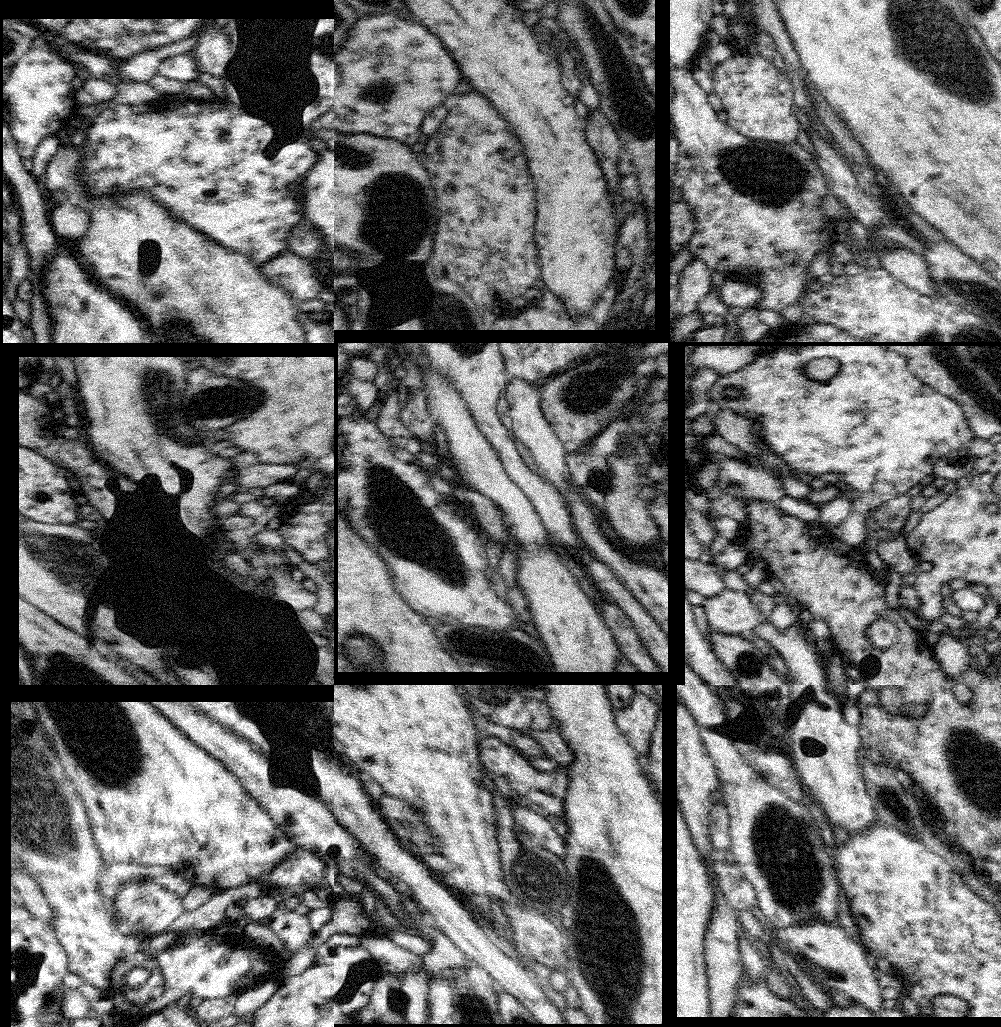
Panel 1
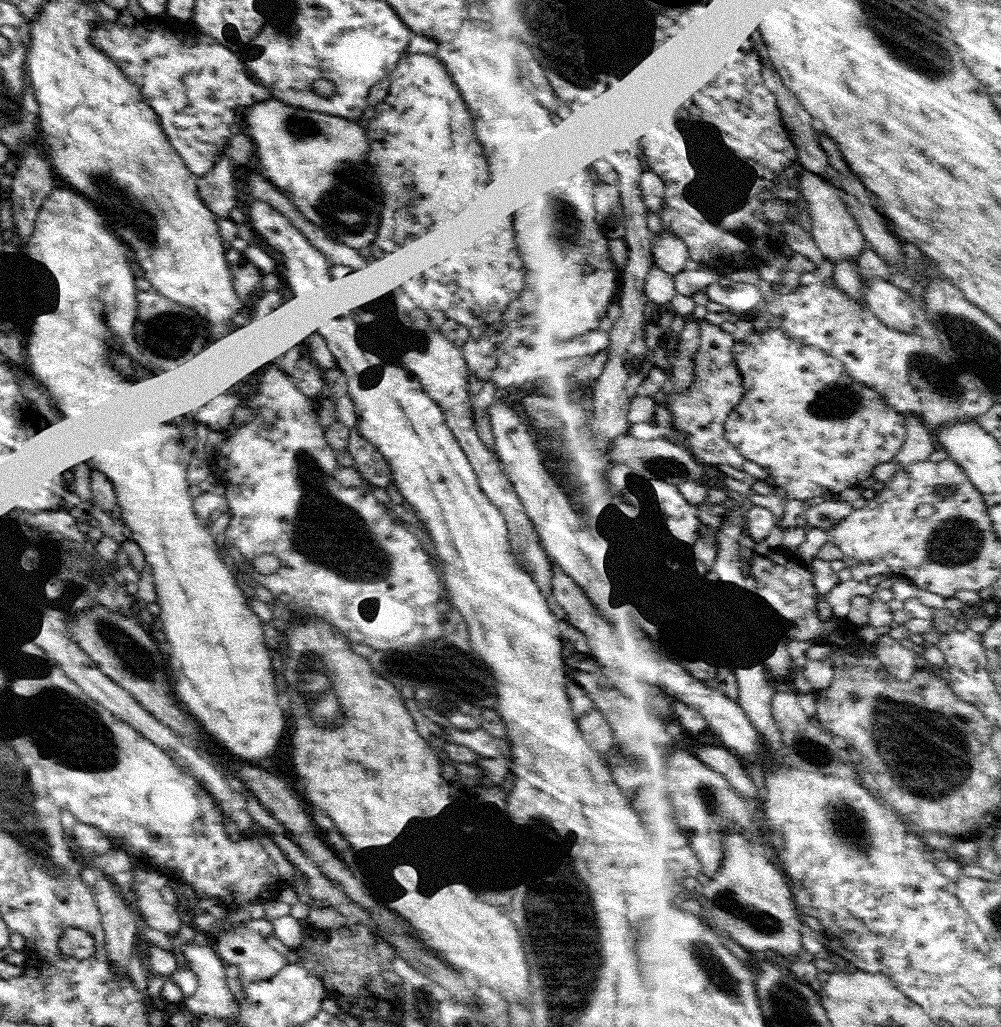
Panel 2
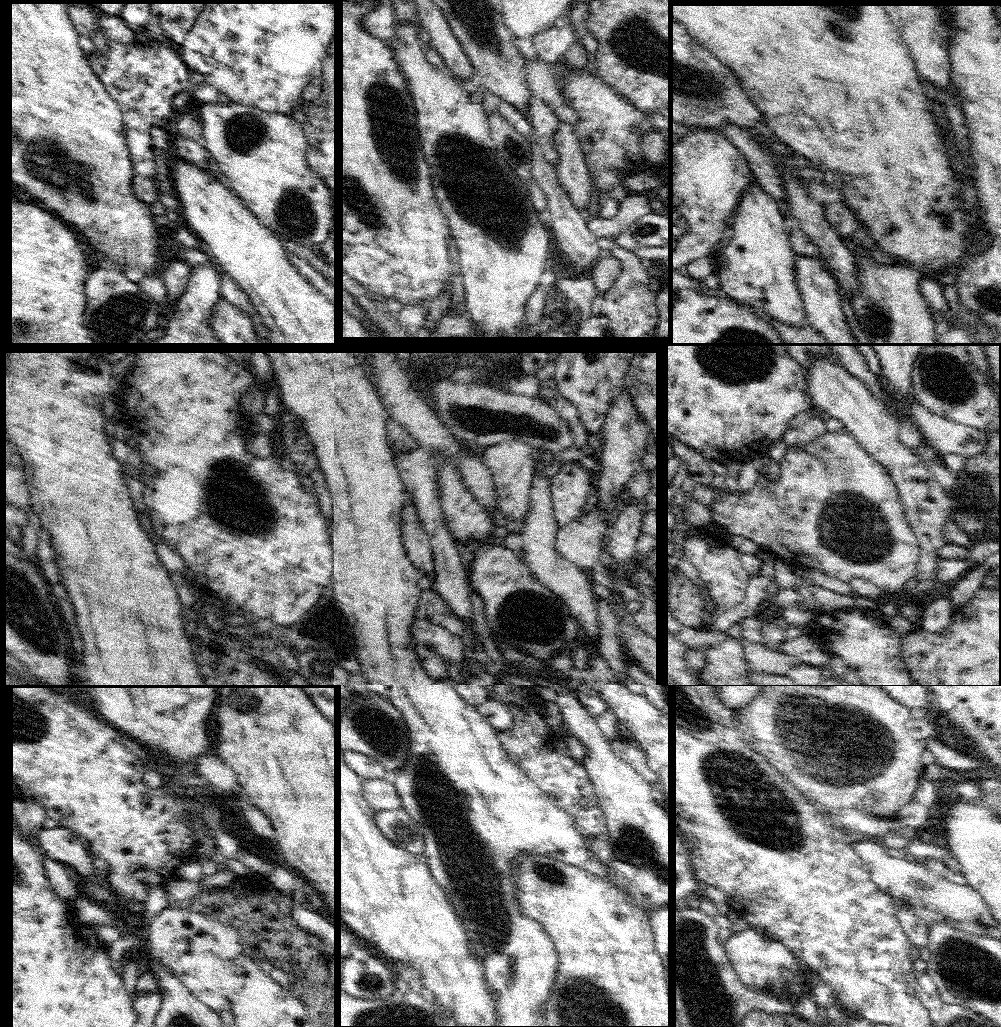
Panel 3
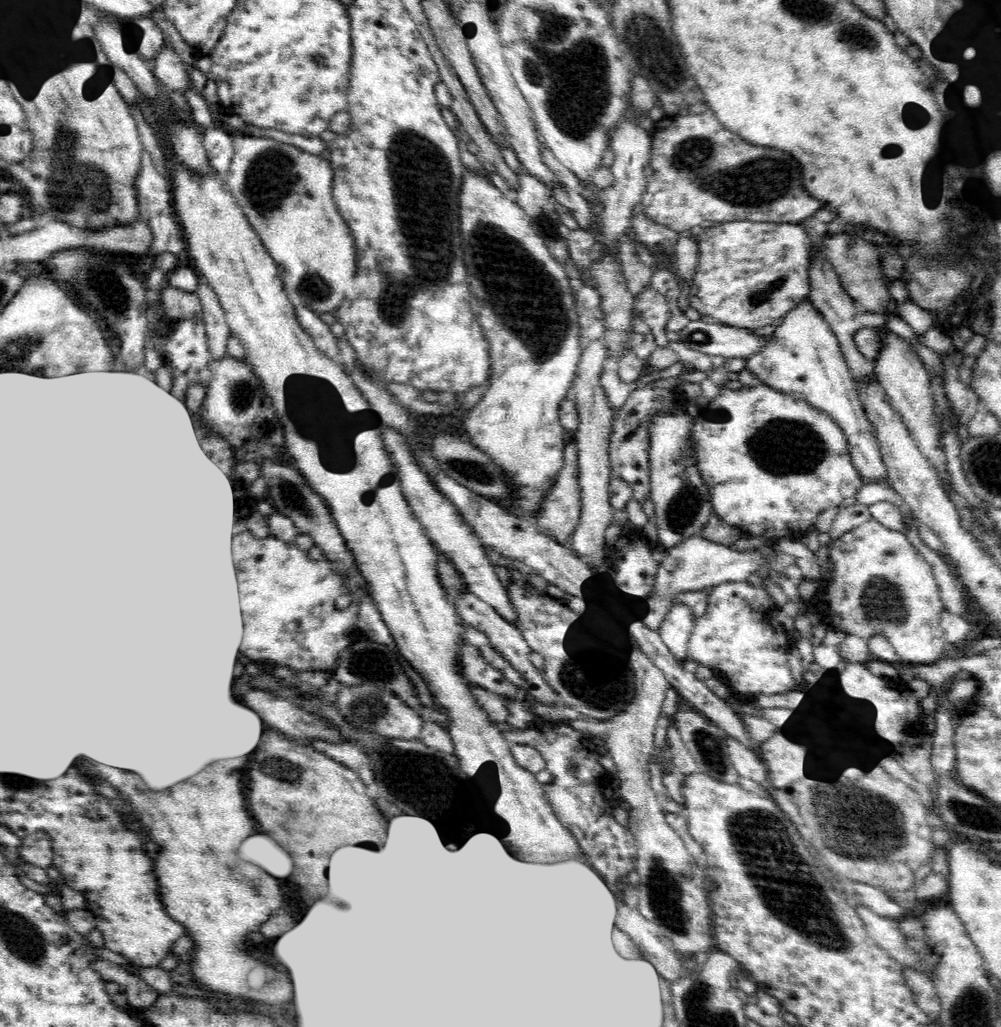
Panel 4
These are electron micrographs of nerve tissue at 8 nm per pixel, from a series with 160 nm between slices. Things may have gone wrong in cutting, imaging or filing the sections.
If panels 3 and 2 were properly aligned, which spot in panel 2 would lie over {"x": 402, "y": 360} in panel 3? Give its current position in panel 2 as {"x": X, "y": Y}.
{"x": 483, "y": 396}

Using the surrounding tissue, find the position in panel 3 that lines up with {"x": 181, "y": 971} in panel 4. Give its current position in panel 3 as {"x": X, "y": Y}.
{"x": 171, "y": 921}

